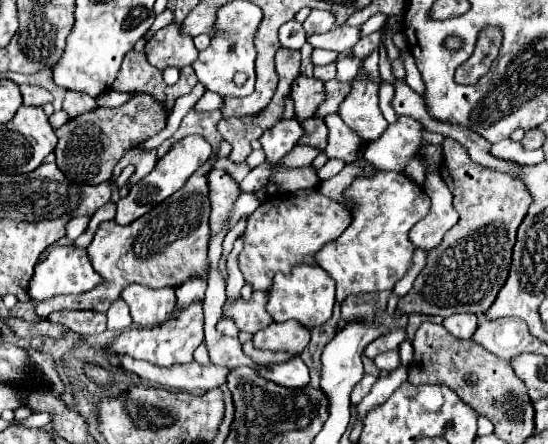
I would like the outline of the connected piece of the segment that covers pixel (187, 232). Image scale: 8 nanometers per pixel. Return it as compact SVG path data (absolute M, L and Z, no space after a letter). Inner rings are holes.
M205 163L199 167L197 173L189 177L189 181L175 191L169 199L153 207L145 217L139 217L127 227L117 225L115 221L105 221L99 225L91 245L87 247L89 259L93 269L105 279L105 285L95 287L95 291L87 291L81 295L61 295L53 297L49 301L39 301L35 303L35 315L47 318L51 311L59 309L81 309L81 311L99 311L107 313L109 305L119 297L119 291L127 287L129 283L141 283L149 287L179 287L191 277L203 277L207 279L209 273L209 257L207 257L207 245L209 245L209 213L211 213L211 203L209 203L209 185L207 185L207 175L211 171L211 163Z

